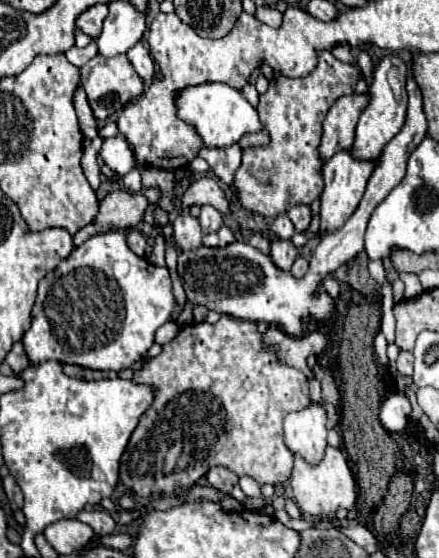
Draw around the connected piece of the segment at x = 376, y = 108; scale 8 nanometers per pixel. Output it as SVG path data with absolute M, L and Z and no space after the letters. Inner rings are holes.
M391 55L385 57L385 59L381 59L381 63L375 67L375 71L373 71L373 83L371 83L371 87L369 87L369 91L371 91L371 101L369 101L367 109L361 113L361 117L359 117L359 123L357 123L357 129L355 129L355 141L353 141L353 145L351 145L351 157L355 157L355 159L375 161L375 159L381 155L383 147L399 133L399 129L401 129L403 123L405 123L407 93L403 91L401 101L395 101L393 91L391 91L391 87L389 87L389 83L387 83L387 71L389 71L391 67L397 67L397 69L399 69L401 81L405 79L405 63L399 61L399 59L395 59L395 57L391 57Z

